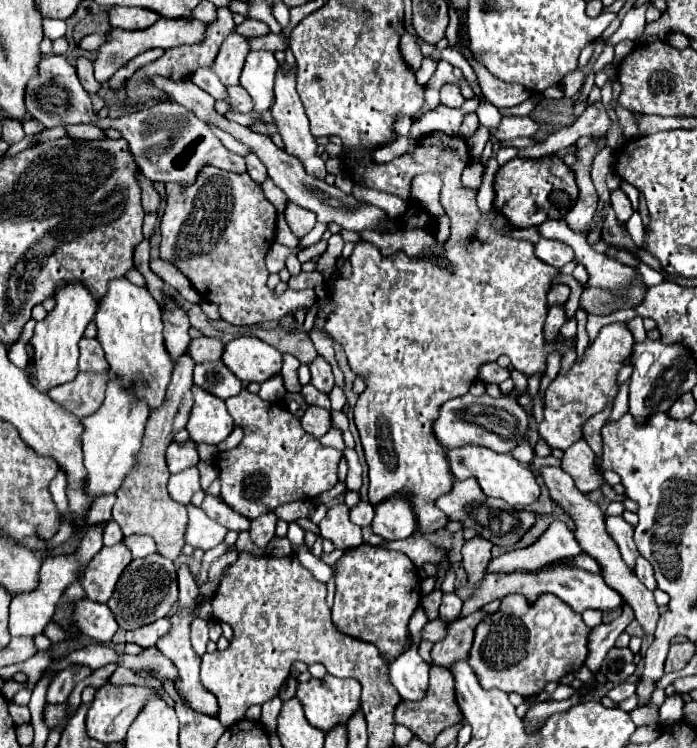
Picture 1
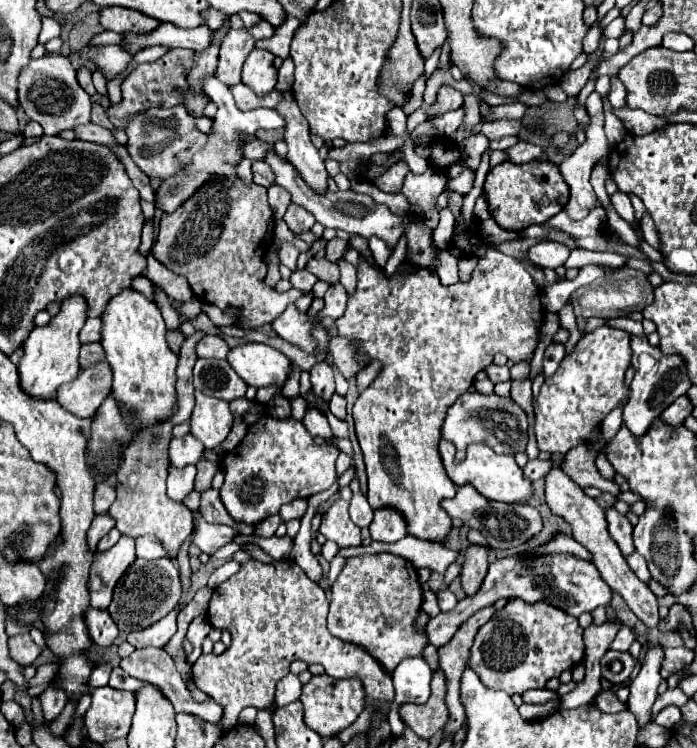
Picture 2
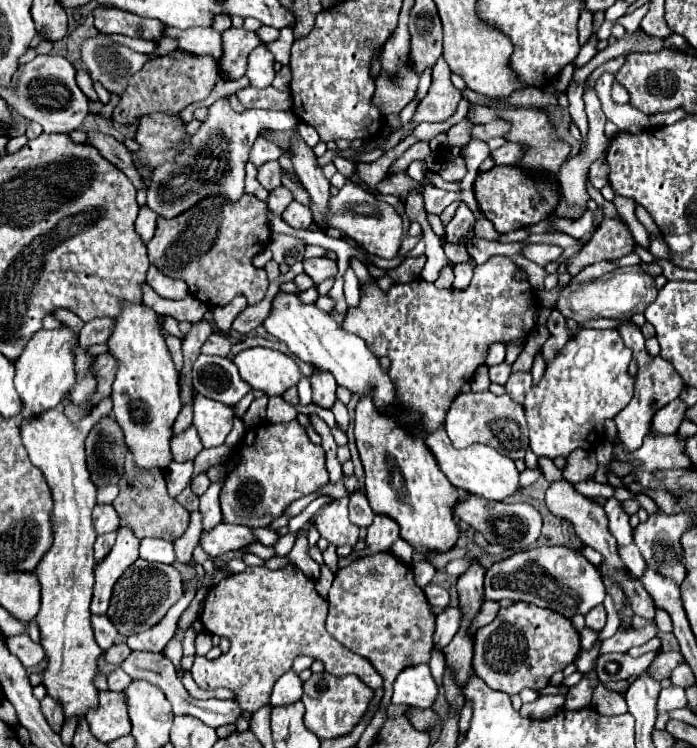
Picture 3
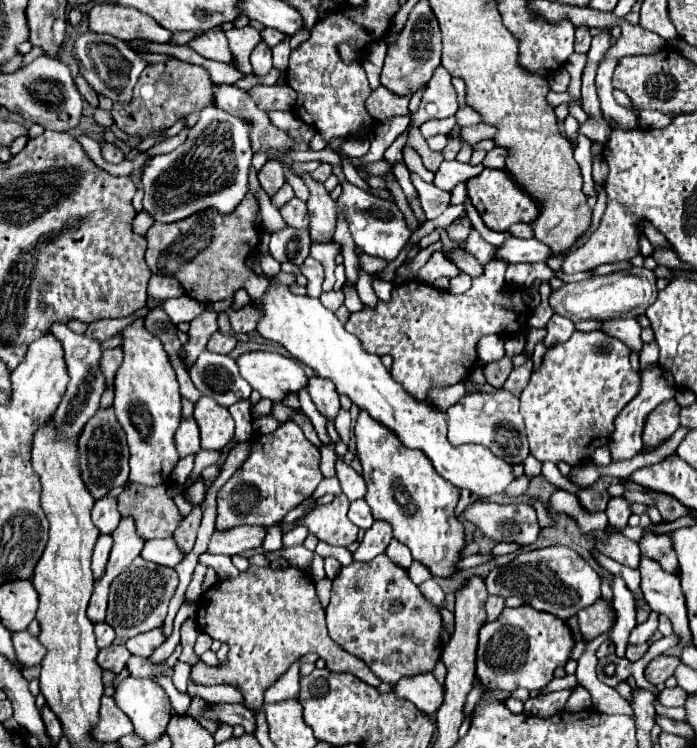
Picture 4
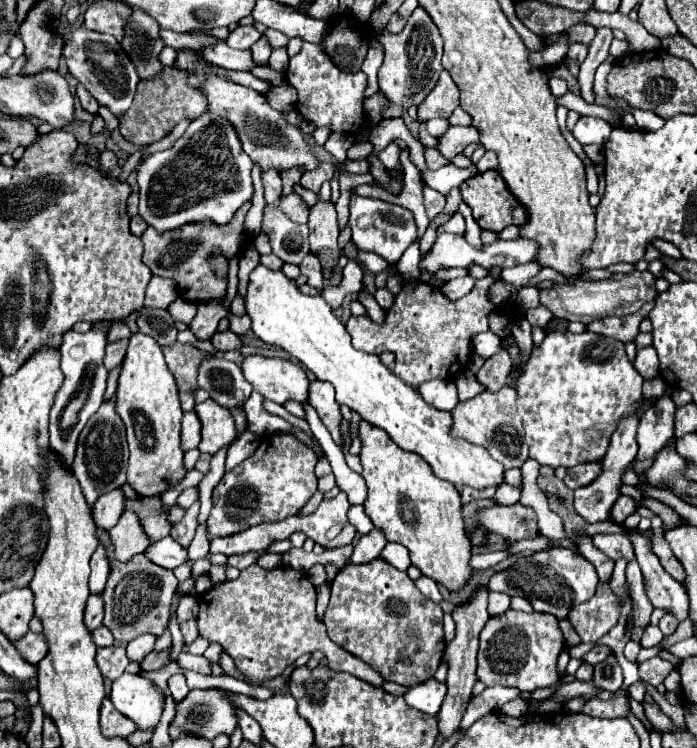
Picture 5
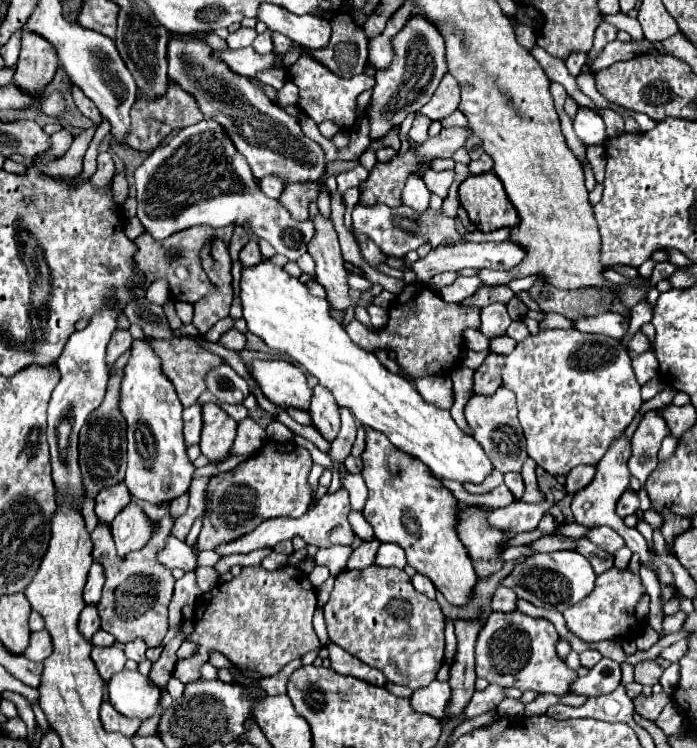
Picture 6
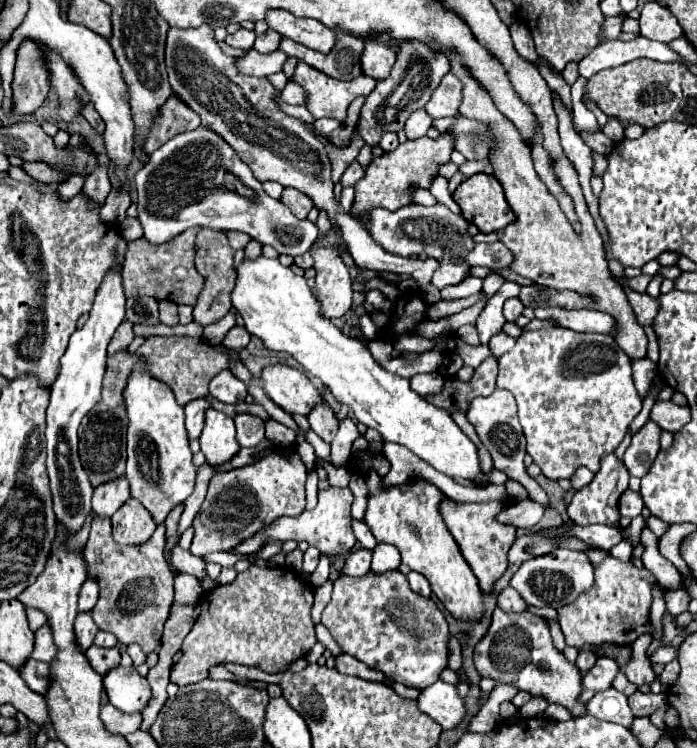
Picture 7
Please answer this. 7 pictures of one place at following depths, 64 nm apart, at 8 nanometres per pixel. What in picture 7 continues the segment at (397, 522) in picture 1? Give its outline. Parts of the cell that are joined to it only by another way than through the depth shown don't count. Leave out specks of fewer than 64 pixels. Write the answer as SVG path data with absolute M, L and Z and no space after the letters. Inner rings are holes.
M354 550L348 554L346 562L344 562L344 568L342 568L342 574L346 576L364 576L370 572L370 558L372 558L372 552L370 550Z

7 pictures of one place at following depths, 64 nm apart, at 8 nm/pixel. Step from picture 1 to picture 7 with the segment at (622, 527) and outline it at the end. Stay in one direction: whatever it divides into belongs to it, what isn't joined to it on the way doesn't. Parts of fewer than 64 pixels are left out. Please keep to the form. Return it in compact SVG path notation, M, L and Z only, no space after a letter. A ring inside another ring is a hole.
M626 490L626 492L620 496L620 514L622 514L622 516L626 516L626 518L636 518L642 508L644 508L644 504L642 504L638 492Z

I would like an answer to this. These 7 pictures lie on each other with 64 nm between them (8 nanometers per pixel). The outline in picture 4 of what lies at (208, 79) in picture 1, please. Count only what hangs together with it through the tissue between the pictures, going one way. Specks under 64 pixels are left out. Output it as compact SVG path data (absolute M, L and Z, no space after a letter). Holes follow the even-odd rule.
M204 108L196 126L188 130L182 146L150 158L144 166L144 210L162 224L172 224L204 210L216 210L218 214L234 212L248 194L248 174L252 166L248 128L250 124L246 120L218 108ZM270 112L270 116L272 116L272 122L276 126L280 126L280 128L284 128L288 132L294 132L294 130L298 130L302 126L302 122L294 116L294 112Z

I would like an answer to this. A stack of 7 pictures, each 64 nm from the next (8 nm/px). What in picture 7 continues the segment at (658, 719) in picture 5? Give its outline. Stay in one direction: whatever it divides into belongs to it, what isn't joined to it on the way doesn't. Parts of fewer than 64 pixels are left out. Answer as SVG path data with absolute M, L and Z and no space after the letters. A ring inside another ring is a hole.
M634 692L632 696L628 696L628 704L630 704L634 716L650 716L654 710L664 706L664 696L666 694L642 694L642 692Z

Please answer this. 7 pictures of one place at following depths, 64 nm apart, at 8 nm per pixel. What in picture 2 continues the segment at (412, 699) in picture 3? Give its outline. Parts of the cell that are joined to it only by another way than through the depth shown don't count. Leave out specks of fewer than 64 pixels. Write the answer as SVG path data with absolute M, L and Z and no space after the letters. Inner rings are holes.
M408 658L398 664L394 670L394 704L400 708L406 702L426 704L430 698L430 680L432 670L424 658Z

